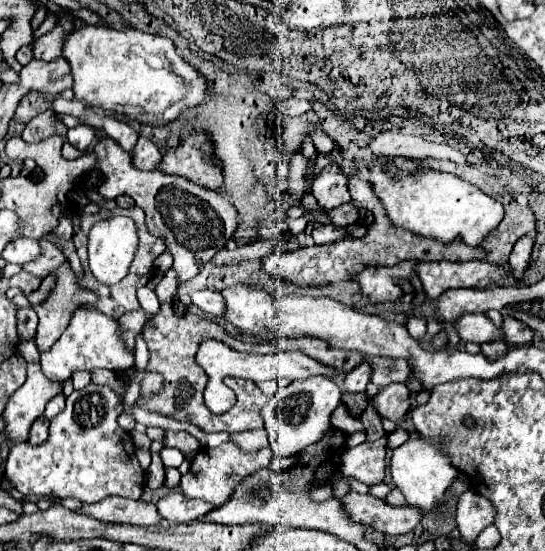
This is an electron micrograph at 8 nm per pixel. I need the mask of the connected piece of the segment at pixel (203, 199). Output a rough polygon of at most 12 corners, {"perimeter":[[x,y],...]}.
{"perimeter":[[109,136],[93,146],[99,194],[127,194],[165,240],[181,282],[233,236],[237,210],[181,176],[137,170]]}

